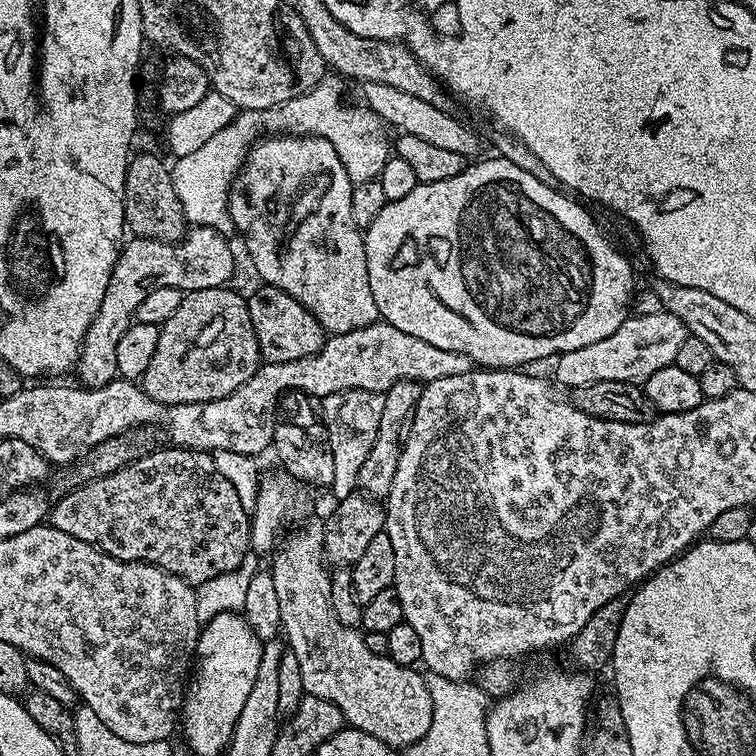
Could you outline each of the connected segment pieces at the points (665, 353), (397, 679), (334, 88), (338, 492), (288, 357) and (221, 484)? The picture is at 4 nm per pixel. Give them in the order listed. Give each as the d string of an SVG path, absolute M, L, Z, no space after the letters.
M663 310L648 312L645 316L629 315L627 320L602 342L590 342L578 350L560 353L556 364L557 385L565 384L568 390L581 388L590 382L630 382L643 385L650 374L662 370L662 366L676 363L676 355L682 342L689 336L688 328L674 314Z
M319 527L304 528L286 540L275 549L270 571L274 578L274 590L278 593L282 636L287 651L298 658L305 693L314 698L326 698L326 702L334 702L334 706L342 710L347 727L362 730L392 748L403 750L418 742L426 730L430 730L430 722L434 718L427 679L423 675L420 677L415 667L398 665L388 655L373 654L357 629L347 628L338 622L332 609L332 572L326 563L324 534Z
M328 74L320 83L312 88L301 91L299 96L290 102L281 104L278 108L268 108L265 112L241 111L235 120L226 126L226 130L218 130L214 138L209 138L201 148L194 150L191 154L175 157L170 168L170 175L174 182L174 194L178 194L178 202L182 202L182 212L187 218L189 225L198 228L213 228L225 234L233 231L232 219L228 213L228 191L232 188L234 178L244 165L244 159L248 157L248 149L261 139L265 134L291 134L294 136L321 136L335 143L338 150L338 158L346 166L348 176L353 184L361 184L367 180L375 180L380 175L383 166L390 157L390 138L388 140L386 126L370 111L361 110L355 112L352 108L344 105L345 81L339 75Z
M342 390L319 401L320 412L324 415L324 428L328 431L326 447L334 458L334 482L330 492L336 500L344 500L357 491L358 470L362 470L366 457L378 438L378 421L382 419L384 398L381 393L370 390Z
M272 284L260 286L253 296L247 297L250 310L250 322L254 322L254 334L258 338L258 350L261 361L273 364L274 362L294 362L310 358L322 350L326 333L324 327L290 294L278 290Z
M167 446L152 452L149 456L137 455L135 459L124 465L123 468L114 470L105 476L97 476L94 480L84 480L81 488L68 492L60 501L53 503L50 508L51 527L62 530L62 534L70 534L70 538L78 538L82 542L92 544L100 548L106 554L110 554L119 560L130 562L142 562L153 564L159 568L165 568L172 575L182 578L187 584L193 586L202 582L210 582L210 578L218 578L218 574L228 574L234 570L250 554L252 533L250 531L250 512L243 508L242 501L238 496L238 490L234 488L230 480L218 470L215 465L215 458L211 452L200 452L196 448L178 448Z

